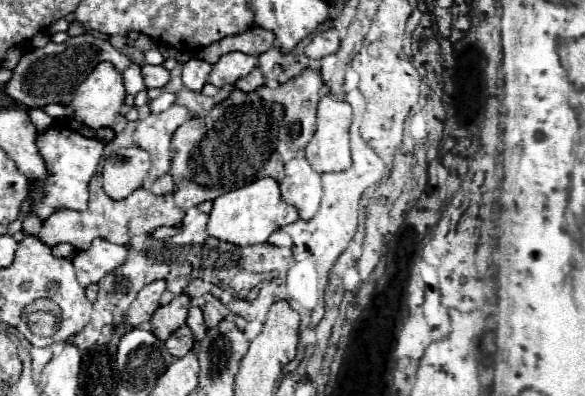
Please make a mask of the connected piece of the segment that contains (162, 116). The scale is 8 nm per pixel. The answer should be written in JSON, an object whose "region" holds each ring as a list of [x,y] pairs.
{"region":[[[172,105],[162,113],[152,113],[138,123],[134,143],[150,153],[152,167],[148,179],[158,179],[170,171],[170,139],[174,131],[190,119],[190,111],[182,105]]]}

